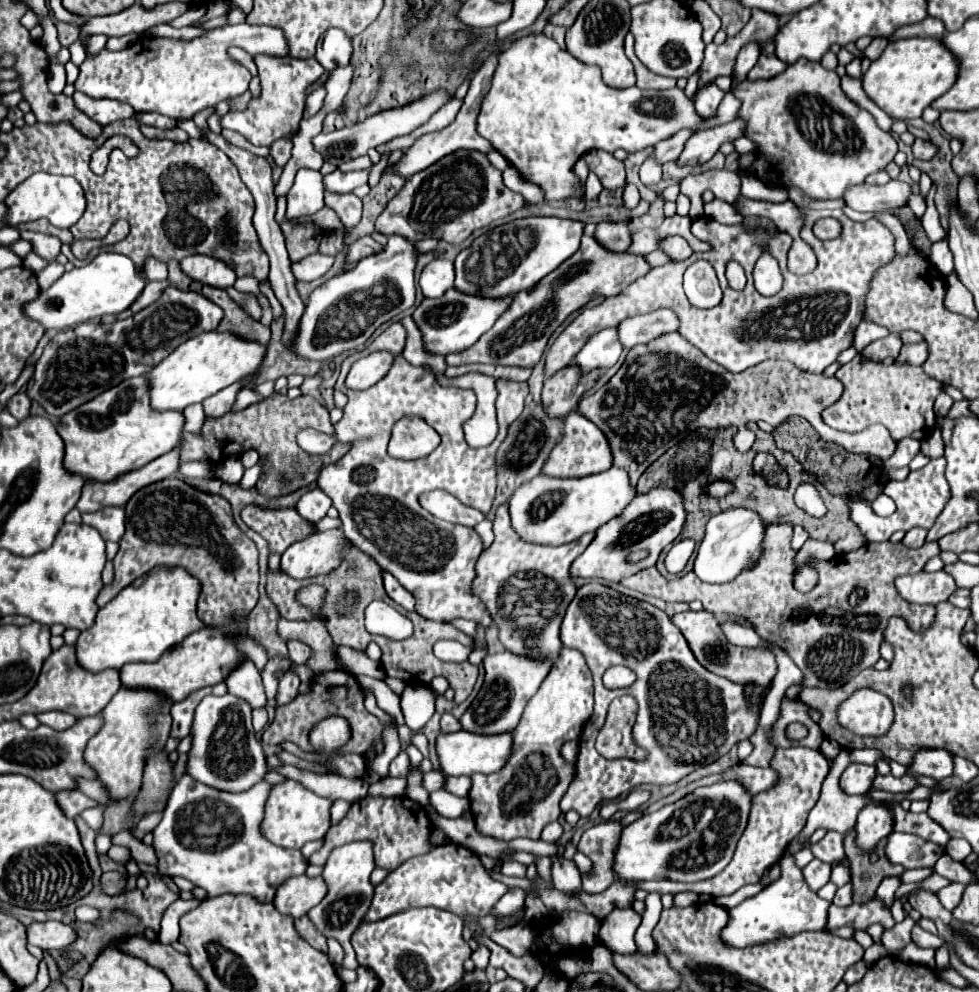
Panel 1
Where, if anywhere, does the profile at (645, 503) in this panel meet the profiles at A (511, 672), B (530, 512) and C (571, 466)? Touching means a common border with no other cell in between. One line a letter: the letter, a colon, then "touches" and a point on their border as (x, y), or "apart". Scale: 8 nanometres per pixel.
A: apart
B: touches (616, 515)
C: apart

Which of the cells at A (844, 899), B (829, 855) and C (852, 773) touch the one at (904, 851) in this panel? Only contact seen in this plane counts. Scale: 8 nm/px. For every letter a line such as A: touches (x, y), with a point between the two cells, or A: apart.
A: apart
B: apart
C: apart

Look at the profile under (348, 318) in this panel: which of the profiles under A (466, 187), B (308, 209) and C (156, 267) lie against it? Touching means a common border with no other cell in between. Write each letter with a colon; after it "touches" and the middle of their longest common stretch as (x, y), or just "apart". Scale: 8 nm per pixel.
A: touches (402, 236)
B: apart
C: apart

